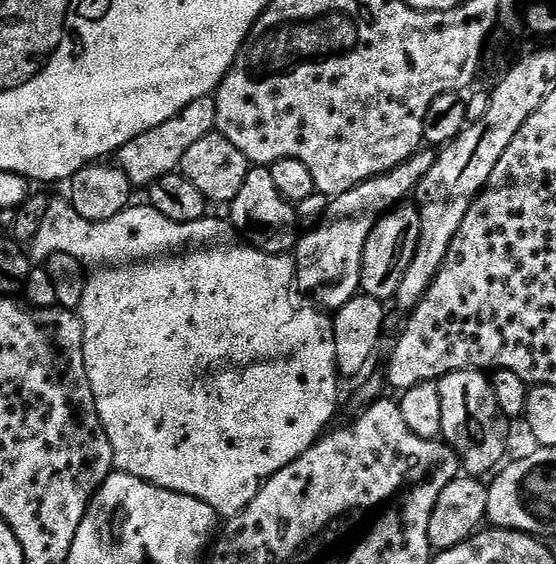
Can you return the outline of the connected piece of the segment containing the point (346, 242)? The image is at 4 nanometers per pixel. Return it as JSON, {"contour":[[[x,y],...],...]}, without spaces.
{"contour":[[[418,151],[410,161],[382,177],[372,177],[359,187],[330,200],[325,217],[316,229],[308,230],[298,240],[295,250],[295,285],[298,290],[313,289],[318,306],[329,311],[342,309],[361,287],[361,260],[367,241],[377,222],[386,213],[398,208],[404,197],[418,192],[421,180],[431,171],[434,154]]]}

